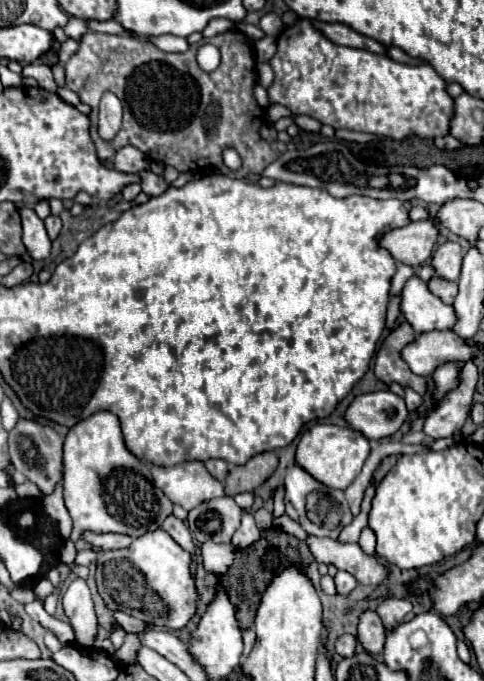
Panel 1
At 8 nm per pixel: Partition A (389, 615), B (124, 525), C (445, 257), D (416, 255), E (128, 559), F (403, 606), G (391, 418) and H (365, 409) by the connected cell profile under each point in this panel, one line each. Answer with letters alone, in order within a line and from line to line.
A F
B
C
D
E
G H

